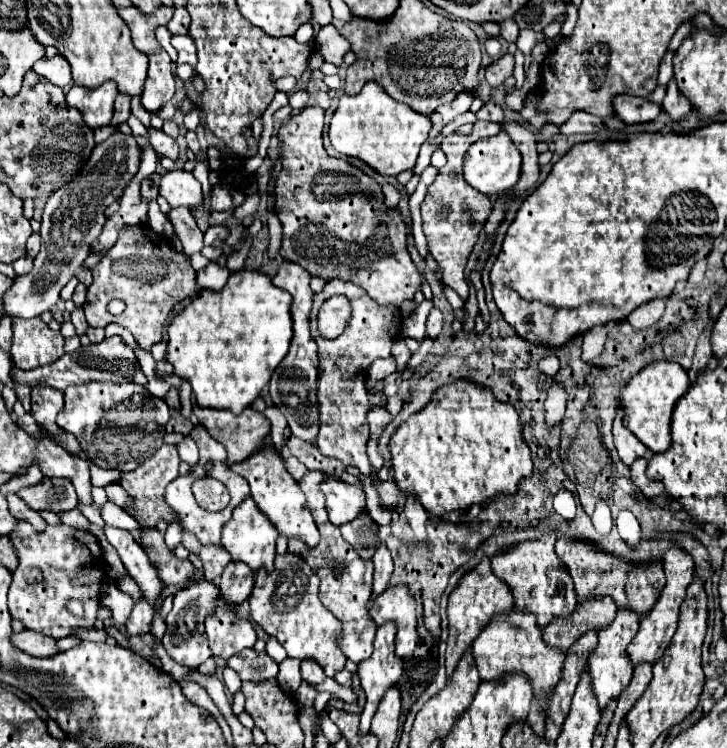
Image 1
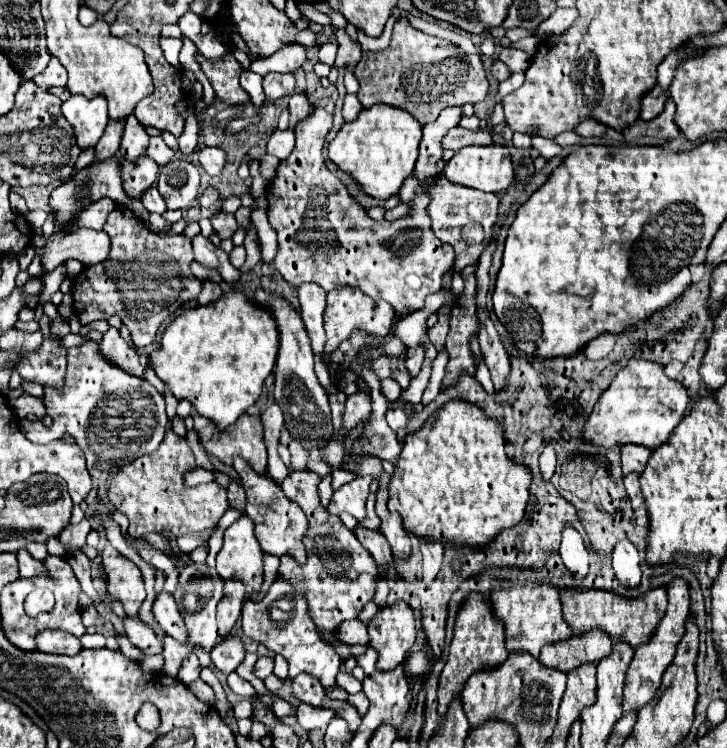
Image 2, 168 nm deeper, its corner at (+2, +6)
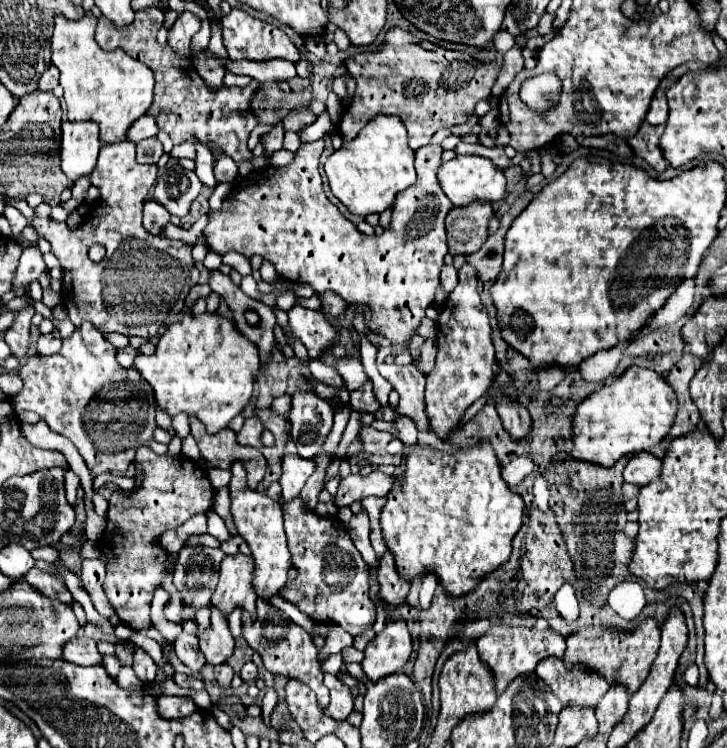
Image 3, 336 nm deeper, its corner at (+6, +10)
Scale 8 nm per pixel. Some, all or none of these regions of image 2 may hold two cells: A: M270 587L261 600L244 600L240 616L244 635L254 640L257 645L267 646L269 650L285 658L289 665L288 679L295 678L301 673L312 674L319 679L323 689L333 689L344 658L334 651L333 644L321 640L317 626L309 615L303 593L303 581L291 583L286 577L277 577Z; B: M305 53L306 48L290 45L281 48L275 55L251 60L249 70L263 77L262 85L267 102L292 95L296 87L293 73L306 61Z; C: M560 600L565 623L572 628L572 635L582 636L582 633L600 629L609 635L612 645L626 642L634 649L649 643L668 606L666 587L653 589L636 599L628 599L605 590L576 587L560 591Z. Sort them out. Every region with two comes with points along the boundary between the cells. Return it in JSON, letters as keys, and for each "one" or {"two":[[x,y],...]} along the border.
{"A":"one","B":{"two":[[292,73],[270,72],[263,77]]},"C":"one"}

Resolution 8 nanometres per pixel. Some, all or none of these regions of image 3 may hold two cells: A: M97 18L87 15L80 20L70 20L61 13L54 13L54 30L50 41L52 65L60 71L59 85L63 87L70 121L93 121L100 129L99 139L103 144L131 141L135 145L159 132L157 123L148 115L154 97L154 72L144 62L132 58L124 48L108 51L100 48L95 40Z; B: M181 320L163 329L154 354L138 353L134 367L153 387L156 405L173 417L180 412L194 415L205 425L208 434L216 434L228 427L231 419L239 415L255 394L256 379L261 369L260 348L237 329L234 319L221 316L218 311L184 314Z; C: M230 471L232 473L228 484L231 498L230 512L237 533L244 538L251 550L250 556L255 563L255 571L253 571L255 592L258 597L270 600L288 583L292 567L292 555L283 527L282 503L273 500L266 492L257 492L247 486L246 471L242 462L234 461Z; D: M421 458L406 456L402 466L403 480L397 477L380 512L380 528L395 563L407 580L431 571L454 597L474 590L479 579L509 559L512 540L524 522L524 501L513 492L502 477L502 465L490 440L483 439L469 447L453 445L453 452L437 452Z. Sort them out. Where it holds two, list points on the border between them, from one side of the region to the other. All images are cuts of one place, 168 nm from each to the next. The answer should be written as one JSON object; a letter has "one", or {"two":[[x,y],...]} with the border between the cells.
{"A":{"two":[[146,114],[139,116],[129,126],[125,133],[127,139]]},"B":"one","C":"one","D":"one"}

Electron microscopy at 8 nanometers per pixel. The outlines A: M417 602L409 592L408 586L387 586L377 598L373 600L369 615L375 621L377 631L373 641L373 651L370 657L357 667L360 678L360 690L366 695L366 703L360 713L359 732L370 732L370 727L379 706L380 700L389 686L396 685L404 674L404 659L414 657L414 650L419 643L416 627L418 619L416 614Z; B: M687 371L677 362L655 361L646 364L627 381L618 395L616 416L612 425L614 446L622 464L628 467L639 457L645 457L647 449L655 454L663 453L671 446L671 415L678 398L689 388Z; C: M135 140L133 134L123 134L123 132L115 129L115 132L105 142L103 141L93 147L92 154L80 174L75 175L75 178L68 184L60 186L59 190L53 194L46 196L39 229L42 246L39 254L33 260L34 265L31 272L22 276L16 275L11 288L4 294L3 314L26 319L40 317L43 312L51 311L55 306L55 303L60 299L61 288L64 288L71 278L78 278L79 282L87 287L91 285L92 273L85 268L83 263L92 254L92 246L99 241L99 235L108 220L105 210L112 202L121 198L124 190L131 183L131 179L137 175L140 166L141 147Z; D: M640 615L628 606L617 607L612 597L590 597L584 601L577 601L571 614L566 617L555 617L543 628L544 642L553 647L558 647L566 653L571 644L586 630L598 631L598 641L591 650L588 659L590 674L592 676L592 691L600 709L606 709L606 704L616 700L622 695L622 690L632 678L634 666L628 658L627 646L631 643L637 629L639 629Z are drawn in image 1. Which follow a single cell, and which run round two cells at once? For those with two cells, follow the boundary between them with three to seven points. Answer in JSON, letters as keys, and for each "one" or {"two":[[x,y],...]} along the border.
{"A":{"two":[[377,627],[387,620],[391,620],[395,624],[394,651],[403,659]]},"B":{"two":[[619,402],[623,405],[623,420],[627,428],[648,448]]},"C":"one","D":{"two":[[619,608],[615,612],[614,618],[598,631]]}}

